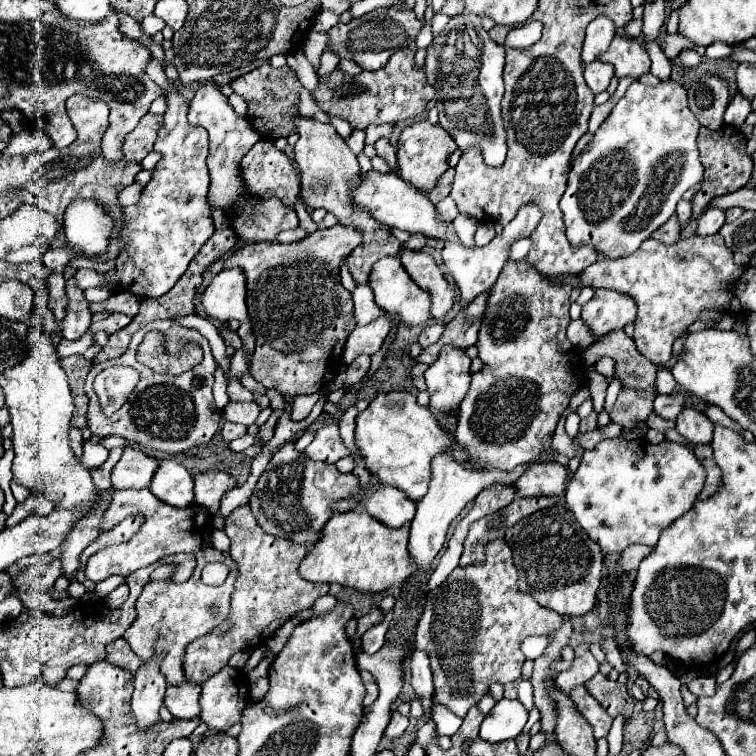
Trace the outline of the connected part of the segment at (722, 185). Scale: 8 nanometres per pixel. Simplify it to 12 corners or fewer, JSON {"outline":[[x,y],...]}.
{"outline":[[735,126],[699,130],[705,168],[691,200],[699,218],[713,198],[749,182],[747,138]]}

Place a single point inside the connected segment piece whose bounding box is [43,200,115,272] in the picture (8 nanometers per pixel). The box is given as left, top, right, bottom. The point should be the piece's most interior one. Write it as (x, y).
(90, 227)

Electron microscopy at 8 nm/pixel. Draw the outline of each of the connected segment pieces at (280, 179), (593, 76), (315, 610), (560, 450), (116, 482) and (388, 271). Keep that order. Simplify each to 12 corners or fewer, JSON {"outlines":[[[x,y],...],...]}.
{"outlines":[[[259,140],[239,168],[245,190],[299,200],[299,176],[287,154]],[[595,60],[585,66],[585,82],[595,94],[613,78],[611,64]],[[330,594],[318,598],[312,608],[294,617],[306,620],[333,610],[336,598]],[[565,416],[557,424],[553,450],[573,458],[575,440],[565,432]],[[127,446],[113,468],[113,490],[149,488],[159,458]],[[399,256],[377,260],[369,286],[377,306],[417,326],[431,318],[429,296]]]}

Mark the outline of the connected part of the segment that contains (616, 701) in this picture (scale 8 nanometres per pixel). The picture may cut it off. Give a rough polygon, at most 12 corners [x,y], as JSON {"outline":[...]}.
{"outline":[[595,674],[585,688],[609,716],[633,714],[625,684]]}

